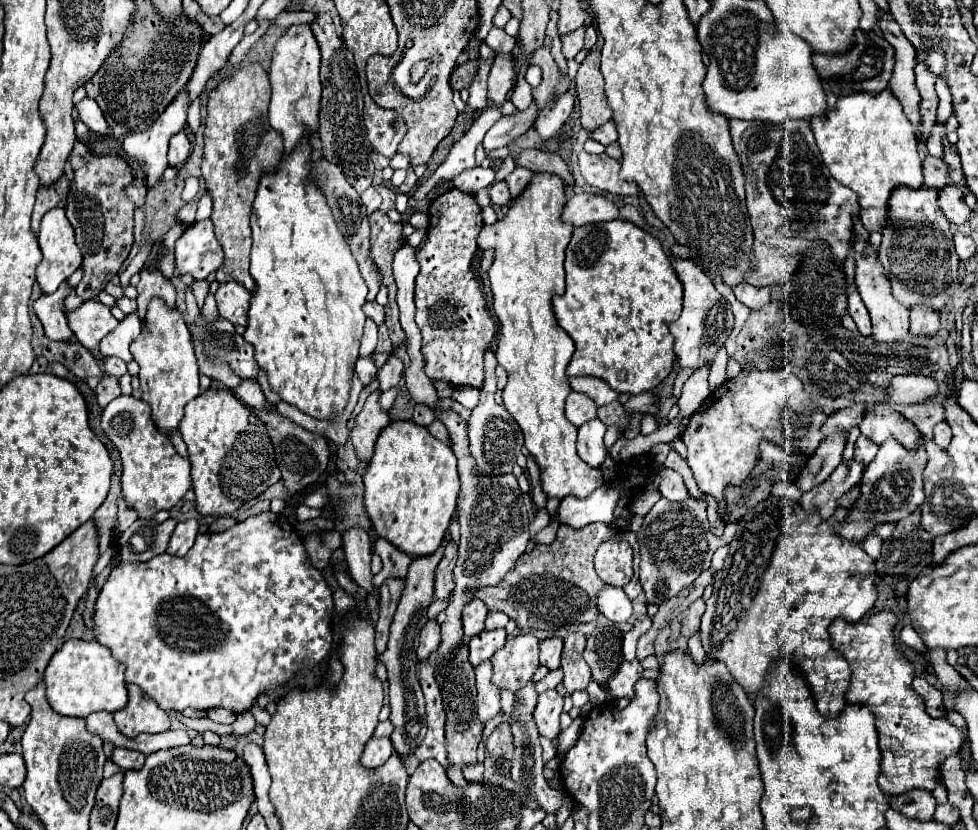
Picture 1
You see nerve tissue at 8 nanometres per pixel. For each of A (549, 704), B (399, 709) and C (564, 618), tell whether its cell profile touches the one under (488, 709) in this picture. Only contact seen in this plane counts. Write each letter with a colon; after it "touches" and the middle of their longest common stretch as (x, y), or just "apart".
A: apart
B: apart
C: apart

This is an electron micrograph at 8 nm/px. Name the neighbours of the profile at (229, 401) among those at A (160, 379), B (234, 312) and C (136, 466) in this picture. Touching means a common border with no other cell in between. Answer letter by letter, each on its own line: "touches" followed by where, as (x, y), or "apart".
A: touches (183, 409)
B: apart
C: touches (191, 471)

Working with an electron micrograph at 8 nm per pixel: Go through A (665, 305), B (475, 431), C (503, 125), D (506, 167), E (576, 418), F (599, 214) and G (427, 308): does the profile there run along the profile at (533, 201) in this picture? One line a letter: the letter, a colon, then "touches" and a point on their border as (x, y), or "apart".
A: touches (553, 306)
B: touches (512, 416)
C: apart
D: apart
E: touches (566, 415)
F: touches (561, 215)
G: touches (477, 237)

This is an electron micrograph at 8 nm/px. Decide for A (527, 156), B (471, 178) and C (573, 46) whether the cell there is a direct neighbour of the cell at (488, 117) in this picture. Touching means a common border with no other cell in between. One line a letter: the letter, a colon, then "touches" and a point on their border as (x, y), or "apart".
A: apart
B: touches (463, 171)
C: apart

